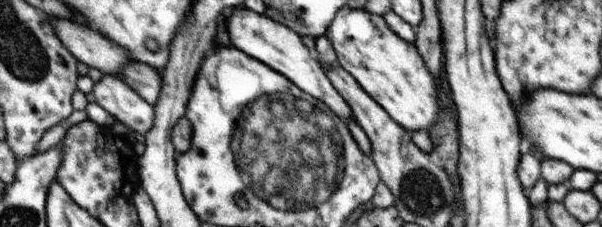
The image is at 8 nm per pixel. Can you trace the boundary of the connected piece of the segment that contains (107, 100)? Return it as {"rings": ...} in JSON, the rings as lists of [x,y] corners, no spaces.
{"rings":[[[104,75],[93,86],[95,102],[118,122],[138,134],[145,133],[154,123],[153,105],[144,101],[126,82],[116,76]]]}

